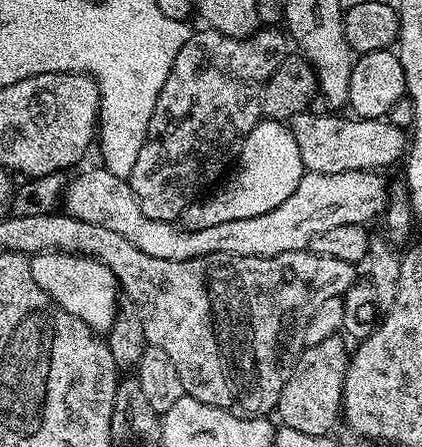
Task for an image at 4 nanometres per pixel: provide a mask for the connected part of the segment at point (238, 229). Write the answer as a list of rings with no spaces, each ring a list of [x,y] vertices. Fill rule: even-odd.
[[[104,166],[80,172],[74,180],[68,181],[63,193],[64,211],[83,222],[95,222],[107,230],[115,230],[115,234],[123,234],[131,246],[139,246],[139,250],[151,258],[190,260],[220,252],[232,256],[278,256],[299,252],[308,249],[323,230],[348,224],[368,225],[368,220],[377,215],[378,219],[391,203],[380,171],[306,172],[299,186],[295,186],[295,194],[291,194],[283,206],[275,206],[275,210],[267,210],[267,214],[259,214],[259,218],[239,218],[236,222],[219,222],[219,226],[188,229],[167,220],[147,218],[147,214],[139,210],[128,179],[116,177]]]

